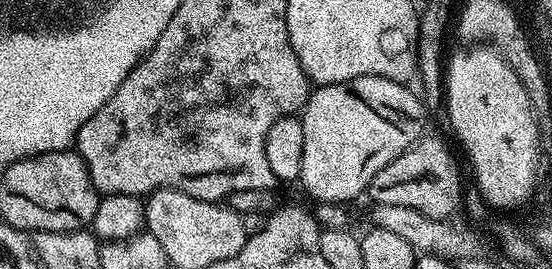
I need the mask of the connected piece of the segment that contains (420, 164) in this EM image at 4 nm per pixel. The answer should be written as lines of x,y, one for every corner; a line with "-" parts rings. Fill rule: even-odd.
418,139
416,144
412,144
399,158
395,158
375,178
371,178
367,189
367,196
373,199
374,205
386,204
387,206
411,206
411,210
419,210
436,220
443,220
452,217
452,212
459,208
462,203
463,181
457,173
457,164
453,161
453,156
449,153
449,148
441,140

